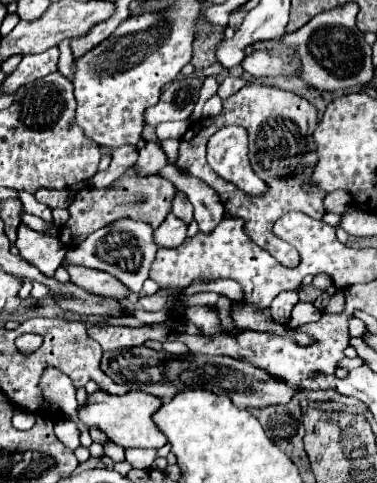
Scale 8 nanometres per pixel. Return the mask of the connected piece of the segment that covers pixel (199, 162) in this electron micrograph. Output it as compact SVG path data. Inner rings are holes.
M246 85L242 87L236 95L232 95L230 99L224 101L224 109L220 115L212 117L212 119L198 119L190 125L190 129L186 131L186 135L180 139L180 147L178 147L178 157L176 157L176 167L180 171L186 171L198 179L202 179L204 183L208 183L212 189L216 189L216 193L220 195L220 201L226 207L226 213L232 217L242 217L246 221L246 231L250 235L250 239L264 247L268 253L272 253L282 265L286 267L294 267L300 262L298 251L284 243L282 239L278 239L272 233L272 225L276 219L280 219L284 213L288 211L302 211L310 217L322 219L324 215L324 207L322 207L322 199L326 193L302 193L300 183L306 177L306 167L308 173L312 173L312 165L316 161L314 155L314 141L312 141L312 131L316 129L316 109L302 97L278 89L278 87L268 87L268 85ZM226 125L242 125L248 131L248 141L250 141L250 163L254 165L254 171L260 179L264 179L268 183L268 193L262 197L252 197L252 195L244 195L242 191L238 191L236 185L230 185L228 181L220 179L208 165L206 161L206 143L208 137L214 135L214 131L218 131L220 127Z

